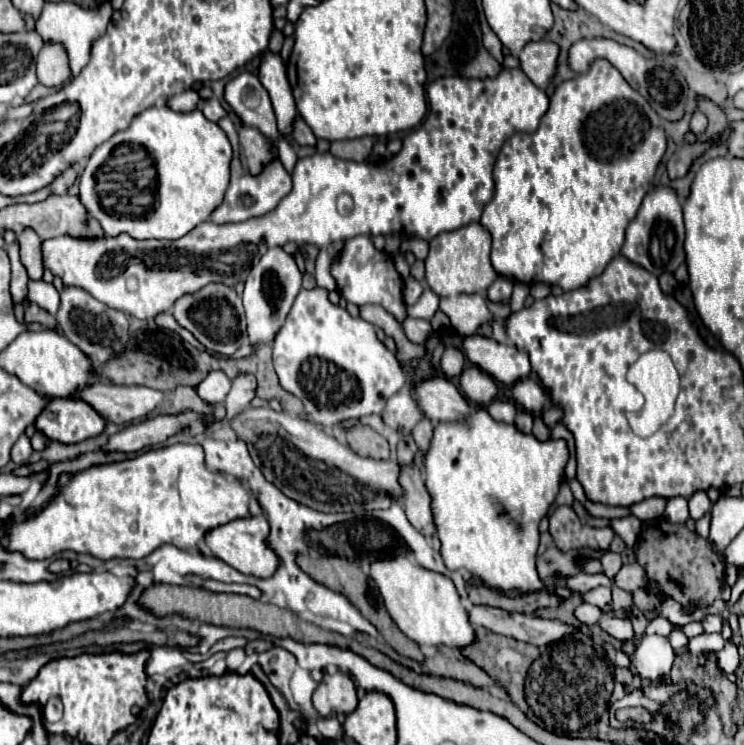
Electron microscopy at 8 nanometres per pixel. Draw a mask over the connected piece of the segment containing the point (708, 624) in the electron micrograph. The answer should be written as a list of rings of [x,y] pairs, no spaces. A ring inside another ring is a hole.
[[[705,614],[701,618],[701,624],[705,628],[705,632],[721,632],[721,624],[723,624],[723,618],[719,614]]]

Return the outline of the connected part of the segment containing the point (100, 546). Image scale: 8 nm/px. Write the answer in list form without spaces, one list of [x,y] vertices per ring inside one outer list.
[[[173,444],[157,450],[147,450],[133,460],[93,466],[73,478],[63,474],[59,480],[59,490],[59,496],[27,522],[21,518],[13,518],[13,528],[5,536],[9,550],[19,550],[31,560],[45,560],[63,550],[91,554],[101,560],[139,560],[149,556],[163,544],[191,550],[201,544],[205,540],[205,534],[213,528],[237,518],[249,518],[249,500],[253,498],[253,492],[243,484],[243,480],[227,480],[221,472],[207,470],[203,462],[203,450],[197,448],[197,444]]]

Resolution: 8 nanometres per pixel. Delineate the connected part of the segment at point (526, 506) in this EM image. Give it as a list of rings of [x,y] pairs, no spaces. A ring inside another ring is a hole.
[[[477,408],[473,414],[469,414],[465,420],[461,422],[439,422],[435,426],[433,432],[433,440],[431,446],[427,450],[425,456],[425,484],[429,494],[433,496],[431,508],[435,514],[435,524],[437,524],[437,536],[441,540],[441,556],[443,562],[449,570],[469,570],[473,576],[481,578],[487,586],[499,590],[499,592],[511,592],[511,590],[521,590],[521,592],[537,592],[543,588],[537,570],[535,570],[535,554],[537,554],[537,546],[539,546],[539,522],[541,518],[549,512],[549,506],[553,504],[557,492],[559,492],[559,484],[561,484],[561,476],[563,476],[563,468],[567,464],[569,452],[567,452],[567,444],[565,440],[547,440],[547,442],[539,442],[533,434],[521,434],[515,424],[503,424],[503,422],[495,422],[489,412],[485,408]]]

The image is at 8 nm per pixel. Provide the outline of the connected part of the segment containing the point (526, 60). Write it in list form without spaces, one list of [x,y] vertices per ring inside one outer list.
[[[551,40],[529,42],[519,52],[521,70],[531,78],[533,84],[537,84],[539,88],[545,90],[549,86],[551,78],[555,76],[557,56],[559,56],[559,48]]]

